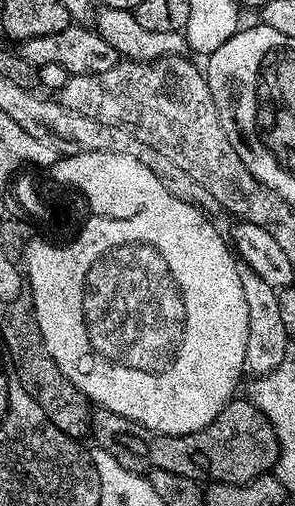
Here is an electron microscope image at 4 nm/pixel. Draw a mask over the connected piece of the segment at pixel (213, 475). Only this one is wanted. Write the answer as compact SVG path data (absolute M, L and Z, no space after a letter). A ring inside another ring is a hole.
M236 397L220 412L204 430L188 434L158 434L125 416L117 416L102 408L92 409L89 419L90 437L95 437L95 446L109 452L127 470L150 472L164 470L177 472L177 476L185 476L203 484L224 482L230 486L239 486L243 482L251 482L255 478L268 473L279 459L279 441L277 432L273 432L273 424L246 397Z

